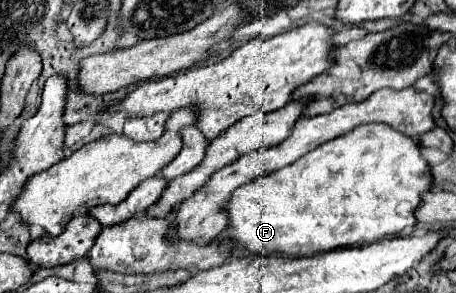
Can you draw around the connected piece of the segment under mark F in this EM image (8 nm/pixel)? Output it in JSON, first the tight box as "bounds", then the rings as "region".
{"bounds":[228,123,432,257],"region":[[[386,123],[360,125],[348,135],[322,143],[292,165],[238,187],[228,203],[228,237],[244,243],[258,255],[286,253],[288,257],[304,257],[336,247],[372,243],[384,235],[400,235],[404,229],[414,229],[418,223],[414,211],[420,205],[422,193],[432,187],[430,165],[420,149],[416,139],[398,133]]]}

